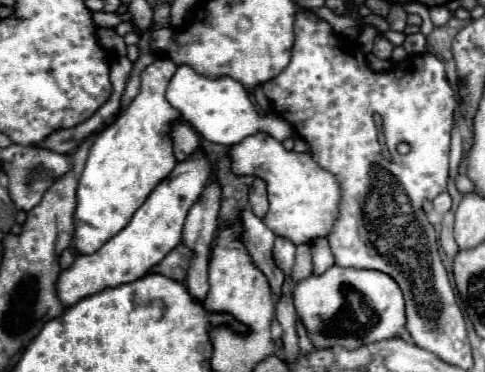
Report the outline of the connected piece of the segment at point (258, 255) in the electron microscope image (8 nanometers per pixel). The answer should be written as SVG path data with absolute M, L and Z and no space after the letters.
M242 211L240 217L244 223L242 241L246 243L256 267L268 277L274 297L280 297L282 285L284 285L284 271L276 265L276 261L272 257L272 247L274 247L276 235L252 211Z

